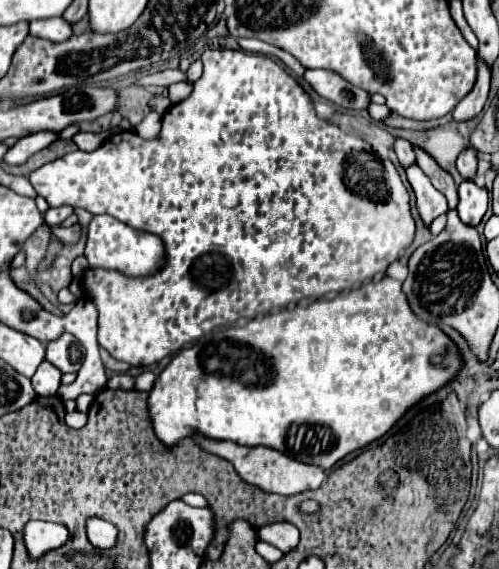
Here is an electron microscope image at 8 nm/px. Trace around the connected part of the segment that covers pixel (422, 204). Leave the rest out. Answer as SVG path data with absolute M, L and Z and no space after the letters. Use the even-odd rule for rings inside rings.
M419 165L409 167L407 179L415 193L417 215L423 219L425 227L429 227L433 219L437 219L439 215L443 215L447 211L447 201L445 201L445 197L441 197L441 192L431 185L431 181L425 177L425 173L419 169Z

